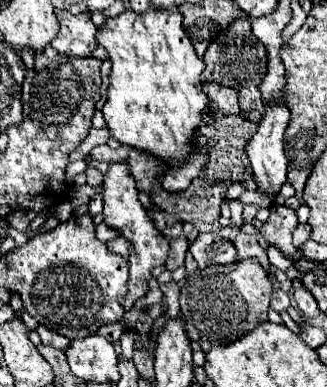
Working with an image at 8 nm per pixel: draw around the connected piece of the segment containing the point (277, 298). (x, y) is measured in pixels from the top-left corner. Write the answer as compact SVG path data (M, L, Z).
M276 288L274 294L272 294L272 304L270 304L270 308L276 310L276 312L284 312L284 310L288 310L288 306L290 306L290 298L286 296L284 290Z

